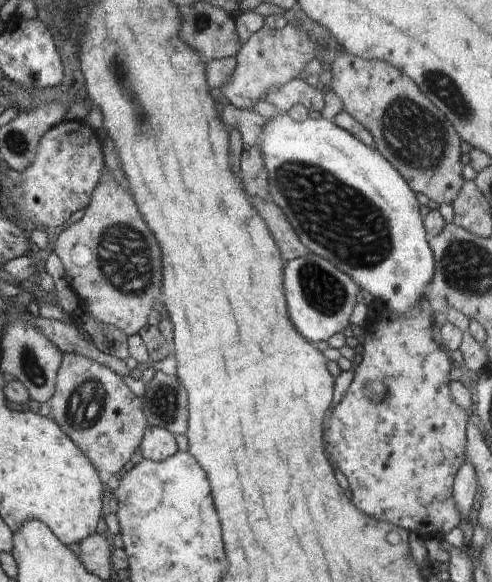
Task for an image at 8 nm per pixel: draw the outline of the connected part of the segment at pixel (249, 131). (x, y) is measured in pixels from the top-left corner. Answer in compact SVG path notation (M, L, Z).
M217 88L211 89L210 94L213 97L217 97L217 101L224 104L222 121L232 124L234 128L240 131L242 149L252 147L257 141L259 134L266 127L266 118L252 110L242 110L230 104L228 99Z

